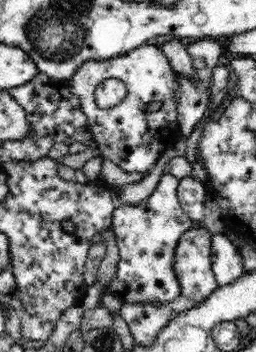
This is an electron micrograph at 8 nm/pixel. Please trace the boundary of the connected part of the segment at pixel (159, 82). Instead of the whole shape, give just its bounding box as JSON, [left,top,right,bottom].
[60,41,182,174]

